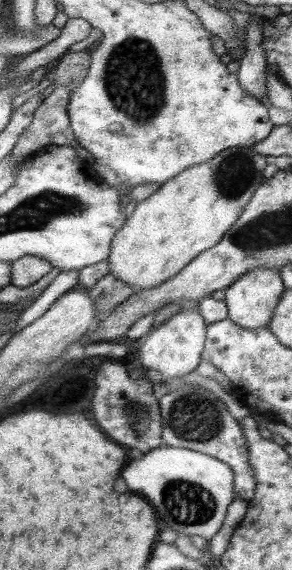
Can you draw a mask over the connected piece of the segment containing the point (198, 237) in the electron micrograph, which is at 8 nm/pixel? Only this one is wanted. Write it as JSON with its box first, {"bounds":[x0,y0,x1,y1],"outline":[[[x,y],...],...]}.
{"bounds":[107,146,267,292],"outline":[[[234,146],[202,164],[182,170],[176,177],[163,183],[146,200],[138,203],[132,216],[117,230],[107,258],[109,272],[114,278],[132,286],[134,292],[154,288],[176,276],[194,257],[222,240],[242,215],[262,180],[265,180],[263,171],[267,165],[266,156],[254,152],[252,146]]]}

